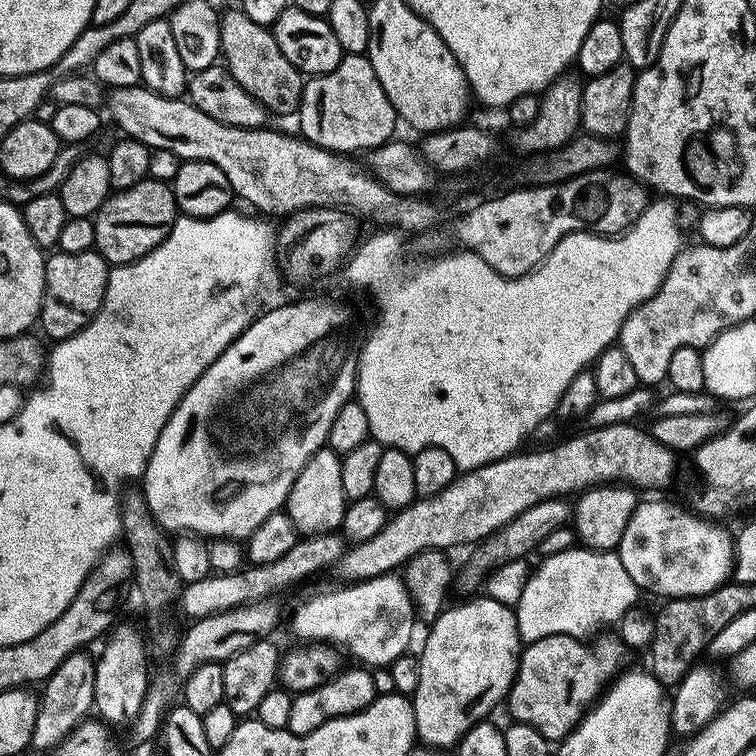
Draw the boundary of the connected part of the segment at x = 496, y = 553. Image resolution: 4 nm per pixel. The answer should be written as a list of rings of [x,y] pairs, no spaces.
[[[565,499],[541,500],[522,514],[515,516],[510,523],[506,523],[493,532],[487,539],[481,541],[471,552],[473,552],[466,566],[457,573],[454,584],[464,594],[472,594],[480,584],[485,581],[487,575],[499,565],[508,561],[519,560],[527,557],[530,550],[535,551],[542,540],[550,531],[565,527],[570,518],[570,506]]]

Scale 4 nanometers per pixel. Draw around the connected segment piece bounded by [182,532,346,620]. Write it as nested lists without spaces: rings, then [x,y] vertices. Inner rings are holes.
[[[336,532],[306,536],[297,539],[296,545],[290,550],[286,550],[286,554],[282,554],[282,558],[274,558],[274,562],[252,564],[241,568],[239,572],[209,574],[198,582],[184,584],[182,588],[184,612],[192,620],[201,620],[210,614],[225,612],[243,604],[253,604],[259,600],[273,597],[276,594],[274,592],[312,575],[322,568],[324,570],[331,569],[332,565],[338,562],[345,547],[345,541]]]

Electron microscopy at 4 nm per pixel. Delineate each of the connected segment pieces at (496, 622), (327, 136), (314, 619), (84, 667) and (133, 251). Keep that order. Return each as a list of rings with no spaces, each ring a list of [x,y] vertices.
[[[468,598],[465,604],[453,603],[445,607],[437,620],[431,621],[428,637],[424,640],[424,649],[418,652],[420,673],[418,686],[410,699],[414,706],[417,737],[427,747],[447,750],[448,747],[459,745],[475,724],[481,723],[492,712],[496,703],[503,701],[512,689],[516,680],[516,671],[520,665],[522,641],[518,634],[515,611],[509,605],[481,598]]]
[[[341,55],[338,66],[321,76],[305,79],[304,93],[300,99],[298,117],[300,116],[299,135],[310,144],[317,144],[330,152],[346,154],[344,152],[363,153],[369,148],[377,148],[380,144],[387,144],[393,139],[392,132],[398,125],[398,117],[386,90],[382,90],[382,82],[378,82],[378,74],[374,74],[374,66],[370,66],[367,55]]]
[[[389,574],[363,580],[360,584],[340,586],[337,592],[316,596],[296,612],[292,628],[303,641],[312,639],[349,648],[364,666],[390,666],[409,651],[408,635],[412,632],[412,599],[399,575]]]
[[[84,650],[70,654],[70,658],[66,658],[66,662],[62,662],[62,666],[58,666],[58,670],[54,670],[52,677],[43,681],[44,693],[39,693],[38,696],[40,709],[32,731],[31,747],[33,749],[51,750],[55,748],[93,711],[96,703],[94,694],[96,660],[88,657],[88,654]]]
[[[145,178],[129,188],[116,190],[96,212],[96,247],[109,265],[133,264],[168,237],[178,209],[171,187],[163,180]]]

